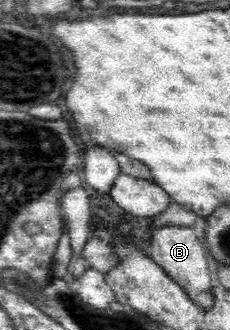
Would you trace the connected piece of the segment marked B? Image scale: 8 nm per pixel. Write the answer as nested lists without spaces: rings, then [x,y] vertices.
[[[162,226],[152,234],[150,241],[144,242],[146,242],[145,248],[148,255],[174,279],[174,282],[184,288],[189,298],[207,310],[214,306],[214,287],[210,283],[208,274],[208,258],[206,258],[206,252],[191,227]]]

